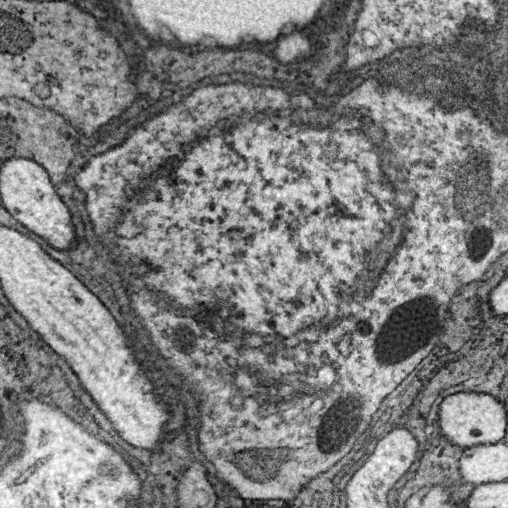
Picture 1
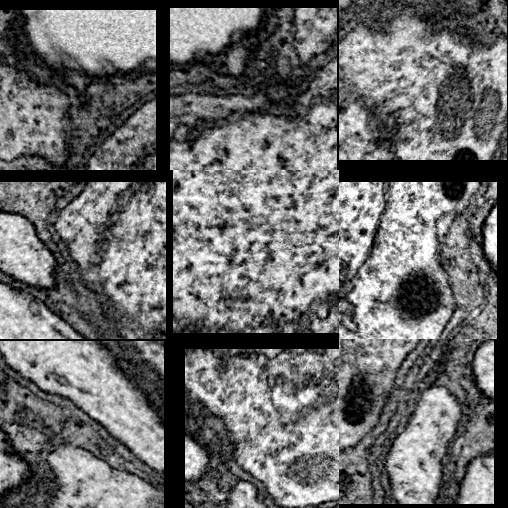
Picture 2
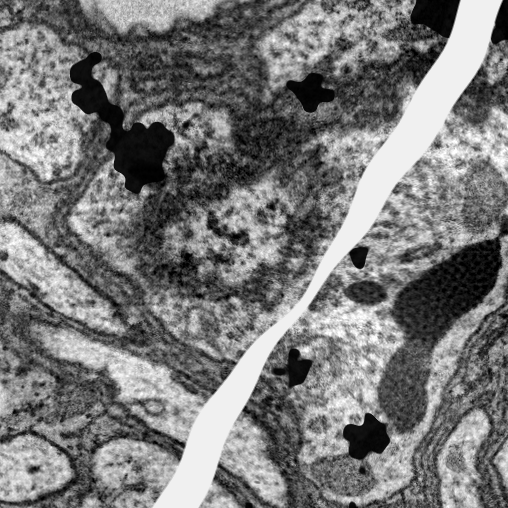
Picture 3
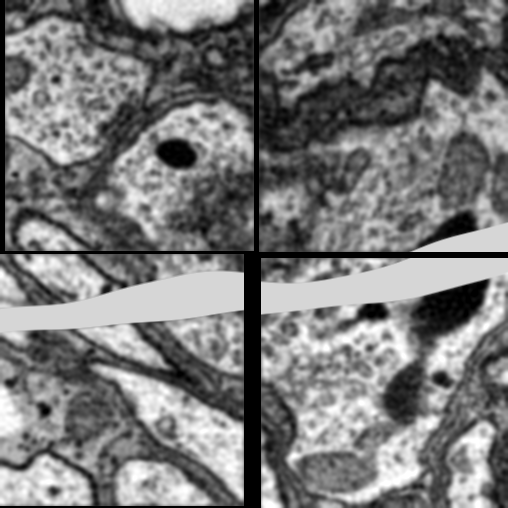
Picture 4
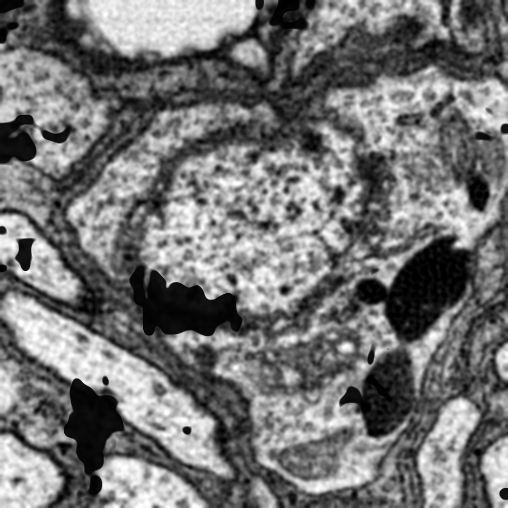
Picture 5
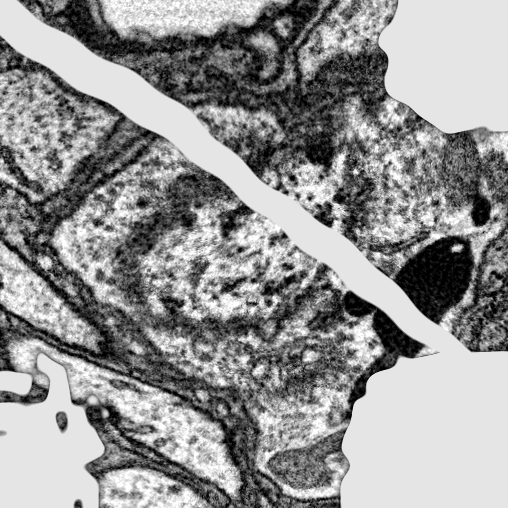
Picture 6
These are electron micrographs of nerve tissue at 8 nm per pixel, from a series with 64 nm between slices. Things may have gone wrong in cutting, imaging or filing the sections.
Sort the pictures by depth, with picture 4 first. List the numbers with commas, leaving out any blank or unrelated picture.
4, 3, 6, 5, 1, 2

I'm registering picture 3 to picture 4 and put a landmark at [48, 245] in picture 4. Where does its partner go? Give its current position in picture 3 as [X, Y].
[28, 261]

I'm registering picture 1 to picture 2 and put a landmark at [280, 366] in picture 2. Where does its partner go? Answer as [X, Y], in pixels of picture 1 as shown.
[248, 364]

